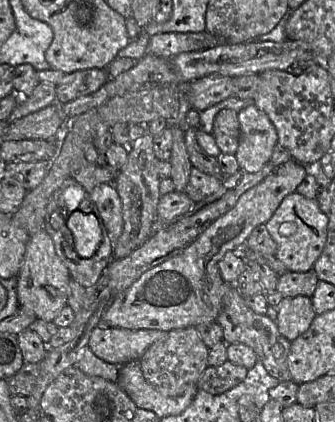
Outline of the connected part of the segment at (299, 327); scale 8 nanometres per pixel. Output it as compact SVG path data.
M308 296L283 298L278 306L276 324L280 334L292 342L308 330L316 315Z

